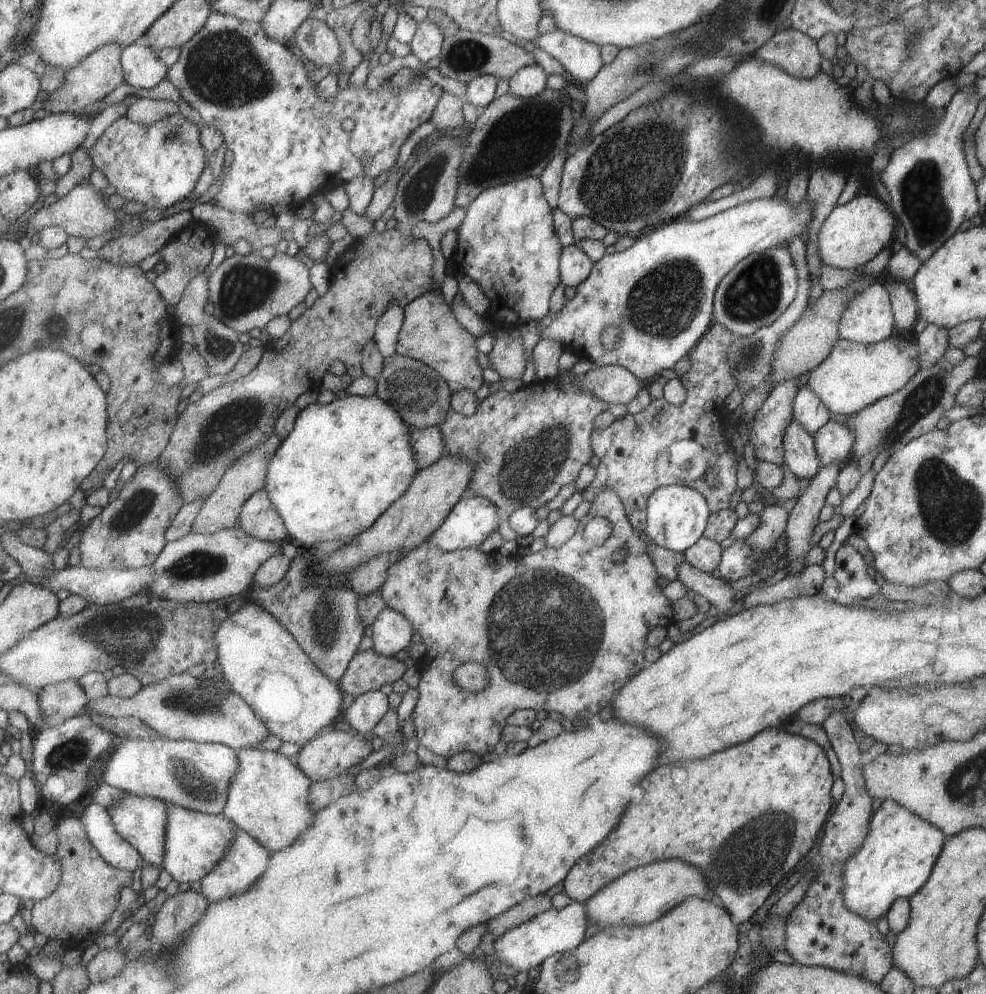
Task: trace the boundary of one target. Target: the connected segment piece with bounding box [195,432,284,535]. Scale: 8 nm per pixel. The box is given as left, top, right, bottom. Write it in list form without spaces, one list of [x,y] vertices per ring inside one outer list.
[[[274,432],[274,436],[264,442],[262,446],[258,446],[256,450],[248,452],[244,458],[240,458],[233,468],[230,468],[229,474],[226,474],[222,485],[210,496],[195,525],[195,533],[202,535],[212,535],[220,530],[228,528],[242,527],[242,508],[256,495],[260,490],[266,489],[268,481],[268,470],[270,470],[270,462],[276,456],[278,450],[282,447],[284,438]]]

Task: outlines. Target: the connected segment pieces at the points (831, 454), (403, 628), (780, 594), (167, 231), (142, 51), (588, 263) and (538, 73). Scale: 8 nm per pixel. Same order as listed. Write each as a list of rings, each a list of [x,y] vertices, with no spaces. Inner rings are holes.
[[[828,420],[813,436],[816,454],[820,458],[820,467],[826,464],[840,464],[852,460],[852,444],[854,430],[850,430],[844,422]]]
[[[387,607],[374,626],[374,650],[388,658],[398,657],[404,650],[414,644],[414,624],[398,610]]]
[[[820,564],[820,566],[808,566],[802,570],[802,574],[798,574],[798,576],[794,576],[794,574],[787,575],[783,580],[774,584],[774,586],[756,587],[754,591],[744,596],[737,603],[737,607],[748,609],[758,605],[779,602],[784,600],[784,598],[819,594],[822,592],[822,584],[824,584],[826,577],[823,564]]]
[[[184,210],[136,234],[122,234],[99,250],[99,257],[122,266],[140,266],[148,256],[158,254],[163,247],[183,235],[190,224],[196,222],[192,210]]]
[[[134,44],[125,48],[123,64],[126,81],[138,89],[151,89],[168,79],[170,66],[152,46]]]
[[[577,245],[565,250],[561,268],[563,283],[568,287],[580,287],[593,273],[593,262]]]
[[[540,64],[526,66],[511,79],[510,94],[518,98],[534,98],[538,94],[543,94],[548,89],[548,72]]]

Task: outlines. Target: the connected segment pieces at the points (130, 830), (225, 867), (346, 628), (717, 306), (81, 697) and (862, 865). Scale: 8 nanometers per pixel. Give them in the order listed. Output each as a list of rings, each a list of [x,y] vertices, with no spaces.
[[[126,791],[123,797],[118,801],[108,806],[114,824],[118,828],[118,832],[136,846],[147,863],[154,864],[154,866],[162,866],[166,864],[166,836],[168,836],[168,804],[160,798],[153,798],[152,796],[137,796],[132,792]]]
[[[238,826],[238,838],[234,840],[234,846],[230,848],[228,856],[214,868],[214,872],[210,872],[201,881],[203,883],[203,894],[206,894],[211,902],[222,902],[226,898],[232,898],[232,896],[248,892],[268,872],[272,854],[248,830]]]
[[[300,548],[293,559],[292,569],[283,582],[271,588],[256,585],[253,591],[247,593],[247,598],[272,612],[298,638],[302,648],[316,662],[316,666],[334,682],[340,683],[360,652],[358,650],[364,642],[368,624],[360,614],[362,598],[350,581],[340,578],[338,582],[330,582],[328,586],[318,582],[318,570],[314,574],[318,557],[323,555],[311,549]]]
[[[774,246],[740,260],[722,278],[713,301],[713,320],[726,326],[735,337],[750,336],[762,326],[776,322],[797,293],[798,274],[789,248]]]
[[[68,680],[49,685],[38,693],[48,727],[60,726],[70,718],[78,717],[90,702],[89,695],[80,684],[80,680]]]
[[[883,800],[882,806],[870,820],[868,836],[866,836],[864,844],[860,846],[860,850],[854,856],[850,856],[844,862],[842,898],[844,898],[846,908],[860,914],[862,918],[866,918],[870,922],[877,922],[888,912],[888,908],[898,898],[912,898],[928,882],[928,878],[930,878],[932,870],[942,853],[945,838],[942,830],[939,830],[930,822],[922,820],[920,816],[916,816],[910,810],[900,806],[898,802]]]

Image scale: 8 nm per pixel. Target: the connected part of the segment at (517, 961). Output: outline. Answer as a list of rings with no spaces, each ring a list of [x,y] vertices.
[[[574,901],[572,905],[562,910],[554,908],[544,912],[526,924],[510,930],[502,938],[497,938],[495,950],[498,957],[518,973],[524,972],[524,970],[530,972],[534,968],[543,966],[548,958],[554,957],[556,954],[572,952],[582,946],[590,924],[585,904]]]

